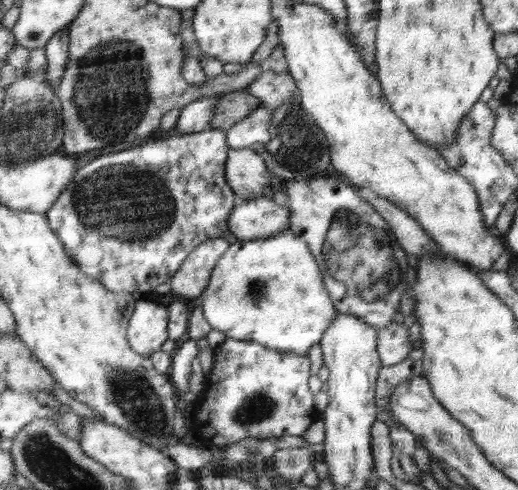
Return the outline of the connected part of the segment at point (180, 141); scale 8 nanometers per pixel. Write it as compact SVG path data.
M209 127L207 130L188 134L173 134L172 136L152 140L147 143L139 143L137 146L121 151L100 155L97 159L80 167L73 175L72 183L65 189L62 195L54 202L54 205L46 212L48 227L57 233L64 244L65 252L77 263L78 268L89 278L101 282L105 288L114 292L143 293L147 297L153 293L155 287L168 282L177 270L184 264L185 259L201 244L209 239L223 238L228 231L228 220L236 207L235 195L227 184L225 177L225 161L229 157L229 144L225 140L226 131Z

